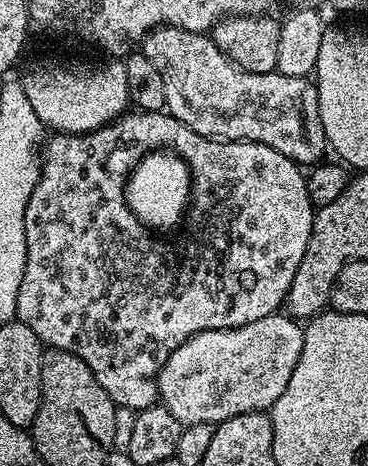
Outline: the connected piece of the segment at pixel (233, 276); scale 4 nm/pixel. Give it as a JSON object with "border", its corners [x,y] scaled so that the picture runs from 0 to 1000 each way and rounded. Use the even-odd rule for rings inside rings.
{"border":[[[380,236],[342,238],[340,247],[321,249],[299,266],[283,266],[274,275],[261,275],[255,283],[168,283],[158,281],[144,294],[125,298],[117,309],[111,337],[111,371],[106,373],[106,391],[95,399],[95,408],[84,416],[84,425],[73,433],[73,459],[68,461],[68,509],[73,511],[73,571],[63,579],[63,605],[52,605],[52,639],[46,642],[46,685],[60,695],[84,700],[84,708],[95,708],[95,717],[111,727],[114,740],[133,747],[168,747],[185,755],[204,758],[215,768],[226,768],[226,777],[236,777],[236,785],[247,785],[247,794],[258,803],[258,811],[269,820],[269,828],[280,828],[280,837],[291,837],[291,845],[307,856],[310,867],[332,876],[356,876],[380,880],[405,876],[416,867],[429,865],[424,811],[438,800],[438,788],[448,783],[448,770],[486,745],[497,734],[508,734],[508,725],[519,725],[543,712],[563,708],[606,708],[609,704],[658,704],[682,691],[704,691],[704,682],[726,682],[745,676],[772,655],[774,633],[791,622],[791,605],[802,597],[802,579],[813,579],[813,562],[823,562],[823,545],[834,545],[834,519],[845,511],[845,485],[856,461],[856,442],[840,423],[840,410],[829,397],[832,371],[823,367],[821,354],[804,352],[791,339],[780,339],[780,330],[758,330],[758,322],[747,322],[723,309],[707,309],[690,300],[582,300],[573,292],[554,292],[530,279],[519,279],[519,270],[508,270],[497,262],[486,262],[457,238],[446,240],[389,240]],[[457,322],[476,335],[486,335],[492,345],[514,361],[514,382],[519,388],[519,410],[514,416],[514,433],[508,453],[497,466],[497,483],[503,481],[503,517],[492,524],[492,549],[459,524],[446,524],[438,515],[424,515],[413,506],[408,491],[383,479],[383,472],[359,451],[340,429],[340,388],[351,384],[353,369],[361,358],[405,333],[408,326],[432,326]]]}

